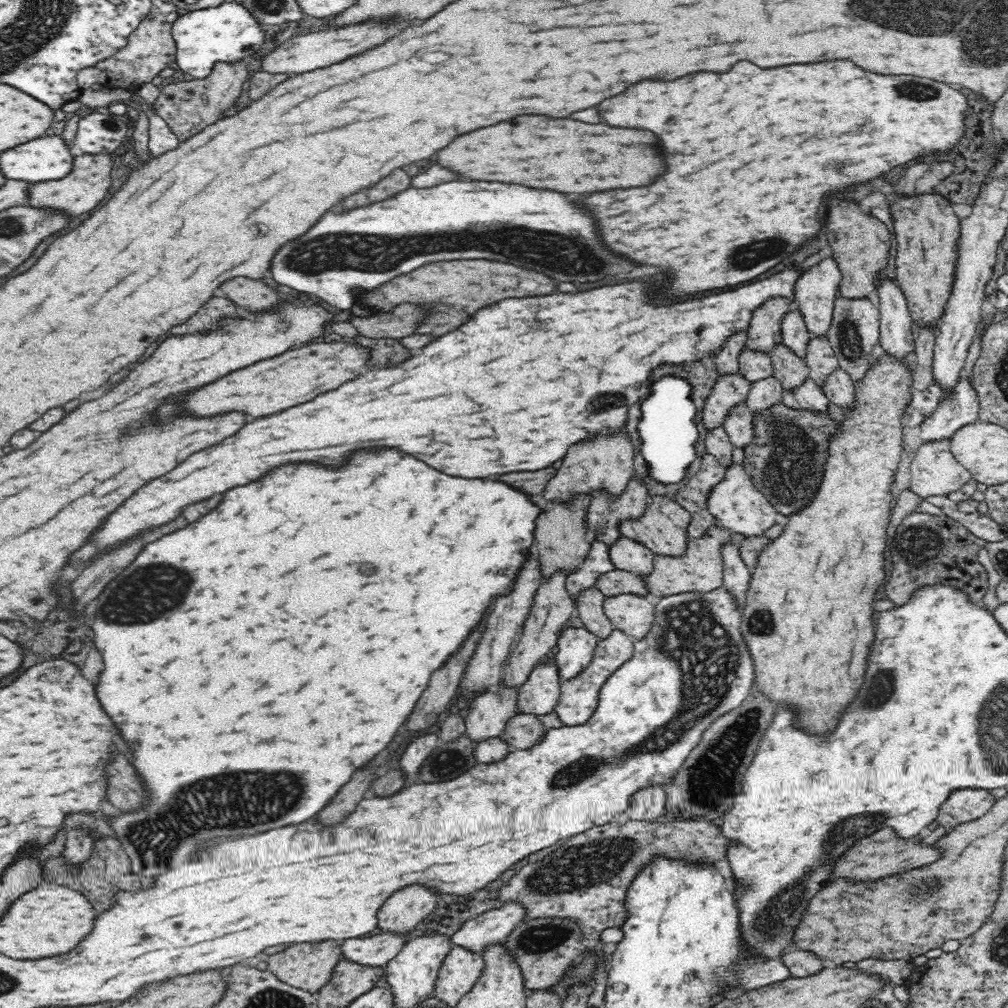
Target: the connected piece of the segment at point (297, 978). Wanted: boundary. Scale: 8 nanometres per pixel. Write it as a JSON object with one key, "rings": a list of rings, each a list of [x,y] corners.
{"rings":[[[334,941],[294,943],[269,957],[268,970],[286,984],[316,994],[332,978],[336,965],[343,958],[341,954],[340,946]]]}

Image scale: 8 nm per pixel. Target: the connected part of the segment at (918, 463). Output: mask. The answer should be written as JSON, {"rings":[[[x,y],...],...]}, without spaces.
{"rings":[[[938,440],[922,445],[918,448],[909,468],[912,476],[909,488],[925,501],[934,496],[947,497],[974,479],[972,473],[953,456],[950,440]]]}

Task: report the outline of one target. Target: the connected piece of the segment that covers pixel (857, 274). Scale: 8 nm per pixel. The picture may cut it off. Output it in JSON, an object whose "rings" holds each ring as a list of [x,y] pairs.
{"rings":[[[830,200],[828,208],[830,212],[826,222],[826,236],[832,246],[832,259],[842,273],[839,296],[851,301],[861,301],[864,298],[875,300],[878,282],[881,282],[882,276],[885,276],[885,271],[888,269],[892,233],[871,213],[864,214],[852,202]]]}

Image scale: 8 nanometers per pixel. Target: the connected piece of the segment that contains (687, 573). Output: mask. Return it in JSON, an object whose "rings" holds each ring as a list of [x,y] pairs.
{"rings":[[[726,527],[711,529],[705,537],[690,538],[686,554],[682,558],[655,556],[654,570],[650,576],[644,577],[653,600],[684,593],[712,593],[718,588],[723,588],[724,557],[722,549],[732,542],[738,545],[734,531]]]}

